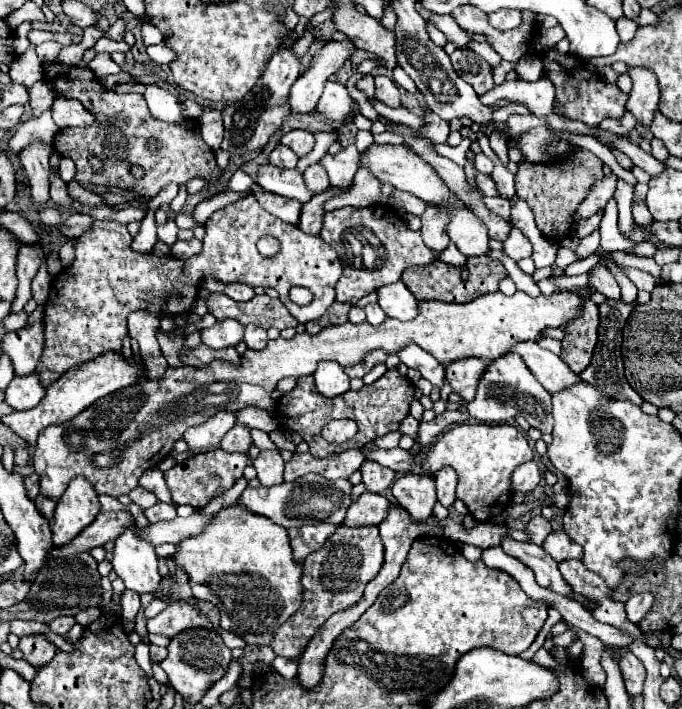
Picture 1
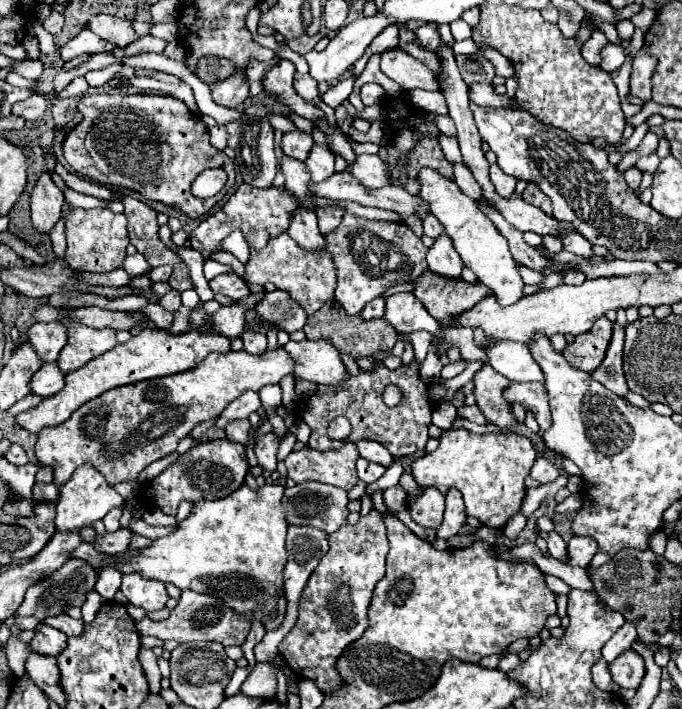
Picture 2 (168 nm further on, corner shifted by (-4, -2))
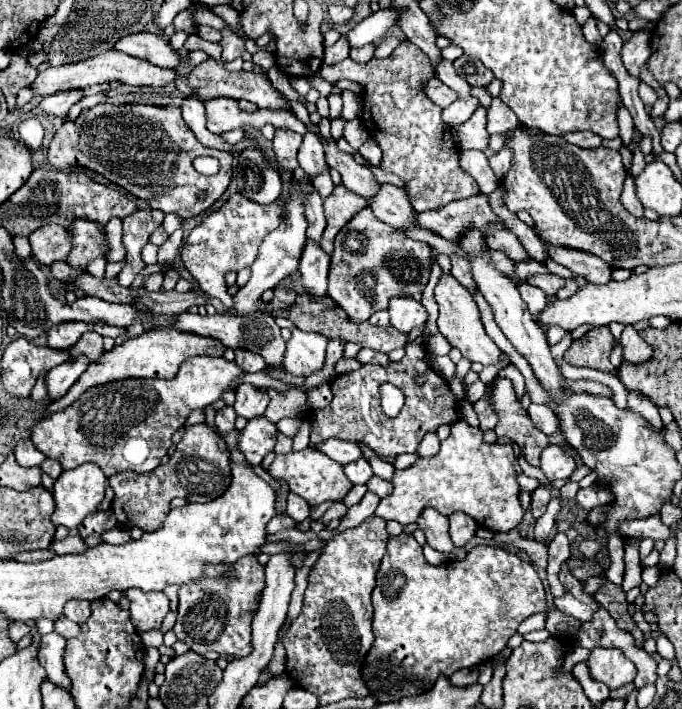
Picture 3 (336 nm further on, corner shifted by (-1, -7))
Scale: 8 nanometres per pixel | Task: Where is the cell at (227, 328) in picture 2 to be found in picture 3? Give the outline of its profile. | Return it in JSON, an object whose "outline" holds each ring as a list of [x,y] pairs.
{"outline":[[[300,167],[294,171],[294,181],[298,183],[298,191],[288,197],[286,207],[284,207],[284,217],[282,217],[278,229],[274,229],[272,233],[268,233],[268,237],[264,237],[264,241],[260,243],[260,253],[258,253],[256,261],[252,263],[252,277],[234,295],[234,307],[236,307],[236,311],[226,311],[230,315],[252,315],[252,313],[256,313],[256,309],[260,305],[262,293],[266,289],[274,289],[284,277],[288,277],[290,273],[294,273],[298,269],[300,253],[304,251],[304,245],[306,245],[306,227],[308,227],[308,221],[304,217],[304,201],[306,201],[306,195],[314,187],[310,183],[308,173],[304,173],[304,169],[300,169]]]}

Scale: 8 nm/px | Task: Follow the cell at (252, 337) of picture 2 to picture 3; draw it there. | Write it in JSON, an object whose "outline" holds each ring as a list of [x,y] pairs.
{"outline":[[[236,349],[236,359],[234,363],[244,371],[244,373],[256,373],[256,371],[264,371],[266,363],[260,355],[256,353],[248,353],[248,349]]]}

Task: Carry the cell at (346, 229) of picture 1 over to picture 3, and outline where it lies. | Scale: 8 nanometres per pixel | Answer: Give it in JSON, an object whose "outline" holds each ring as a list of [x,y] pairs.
{"outline":[[[364,207],[336,235],[330,261],[330,297],[356,323],[368,321],[372,313],[388,307],[392,297],[414,297],[422,293],[430,277],[430,245],[406,237],[402,231],[384,225]]]}

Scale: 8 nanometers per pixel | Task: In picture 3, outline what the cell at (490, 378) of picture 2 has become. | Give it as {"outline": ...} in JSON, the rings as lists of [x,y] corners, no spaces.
{"outline":[[[496,379],[492,385],[490,401],[500,419],[494,429],[496,435],[514,441],[522,449],[524,459],[532,467],[540,467],[540,453],[548,447],[550,441],[540,429],[532,425],[526,409],[522,409],[520,405],[512,383],[508,379]]]}

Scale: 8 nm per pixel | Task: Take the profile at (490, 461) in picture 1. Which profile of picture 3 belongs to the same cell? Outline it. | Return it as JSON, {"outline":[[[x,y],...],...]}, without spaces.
{"outline":[[[456,421],[452,433],[442,441],[438,455],[418,459],[404,471],[396,471],[392,477],[394,491],[380,499],[376,515],[386,521],[398,521],[400,525],[416,523],[422,509],[434,507],[442,515],[462,511],[470,515],[478,525],[492,531],[510,531],[522,521],[524,509],[518,501],[518,481],[514,471],[514,449],[510,443],[486,443],[482,431],[470,427],[466,421]]]}

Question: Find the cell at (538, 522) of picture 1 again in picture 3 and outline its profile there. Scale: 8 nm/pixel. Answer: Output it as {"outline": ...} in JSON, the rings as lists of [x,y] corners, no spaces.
{"outline":[[[562,565],[562,571],[558,577],[566,591],[562,597],[554,599],[554,605],[566,615],[574,615],[580,621],[590,621],[600,605],[594,601],[594,597],[590,593],[584,591],[582,581],[578,581],[564,565]]]}

